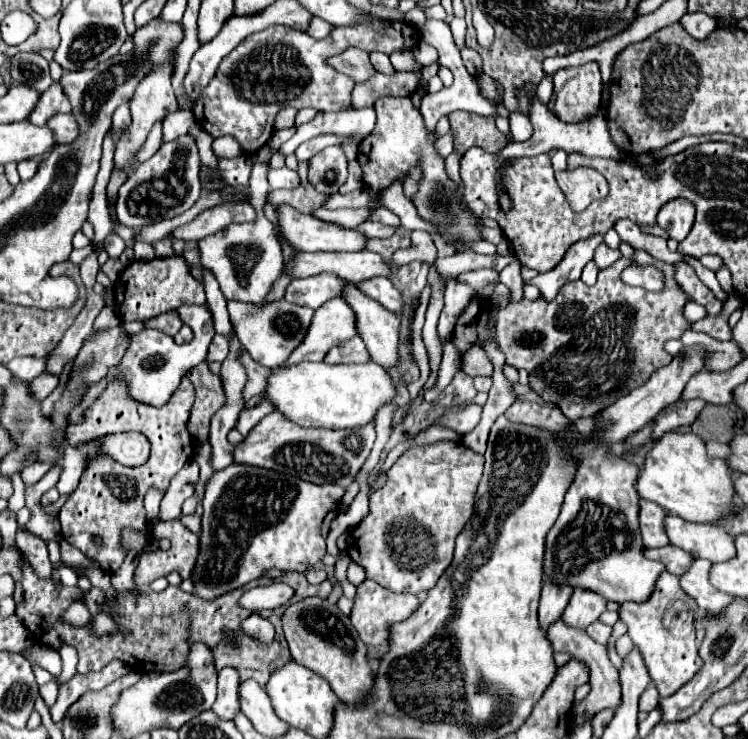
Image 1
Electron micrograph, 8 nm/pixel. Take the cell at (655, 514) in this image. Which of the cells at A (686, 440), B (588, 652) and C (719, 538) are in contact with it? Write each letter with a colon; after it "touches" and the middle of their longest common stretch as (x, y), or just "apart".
A: touches (654, 502)
B: apart
C: touches (664, 530)

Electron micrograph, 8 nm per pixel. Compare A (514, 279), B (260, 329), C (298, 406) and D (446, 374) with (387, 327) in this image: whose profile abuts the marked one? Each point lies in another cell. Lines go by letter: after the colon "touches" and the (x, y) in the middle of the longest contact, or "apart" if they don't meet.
A: apart
B: apart
C: touches (377, 363)
D: apart

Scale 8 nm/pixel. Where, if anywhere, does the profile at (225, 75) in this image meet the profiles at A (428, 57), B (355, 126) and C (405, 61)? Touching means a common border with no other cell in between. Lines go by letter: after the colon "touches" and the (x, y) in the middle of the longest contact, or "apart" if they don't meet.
A: touches (415, 45)
B: touches (334, 111)
C: touches (399, 49)

